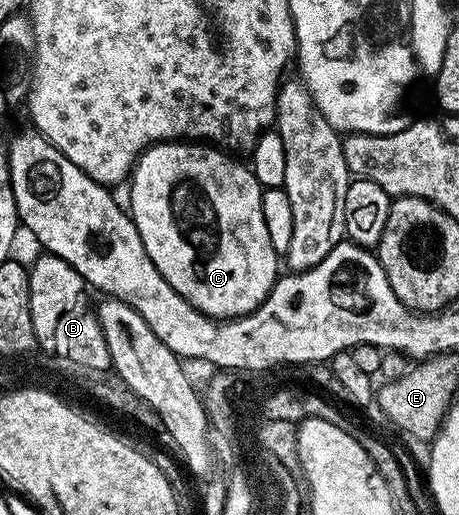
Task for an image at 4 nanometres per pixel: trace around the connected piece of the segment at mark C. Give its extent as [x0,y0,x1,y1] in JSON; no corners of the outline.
[126,139,278,319]

